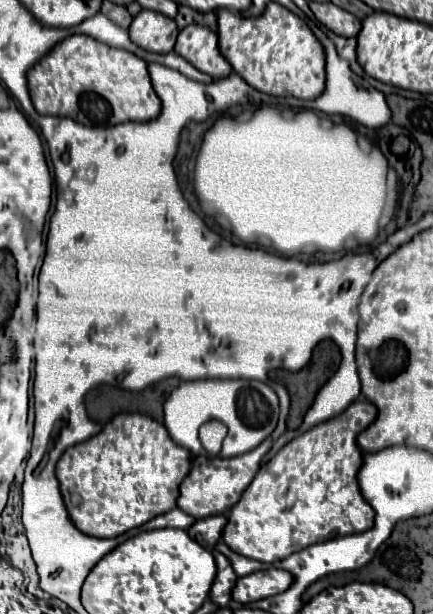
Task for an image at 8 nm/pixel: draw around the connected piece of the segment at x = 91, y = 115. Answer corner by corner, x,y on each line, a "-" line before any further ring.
72,35
58,43
42,61
28,71
28,89
40,115
70,117
86,127
112,127
126,121
150,121
160,115
162,103
150,83
146,61
130,51
108,47
88,35

